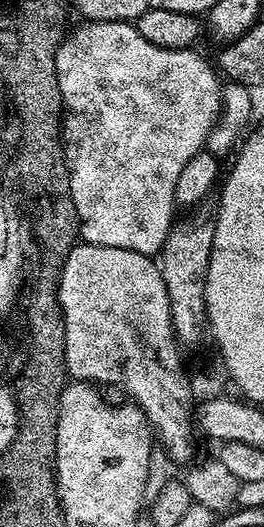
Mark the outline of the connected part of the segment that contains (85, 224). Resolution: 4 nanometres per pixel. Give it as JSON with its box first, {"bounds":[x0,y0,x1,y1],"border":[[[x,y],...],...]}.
{"bounds":[55,20,222,257],"border":[[[123,20],[81,22],[77,29],[70,31],[61,41],[57,57],[55,58],[55,70],[59,78],[59,90],[61,91],[61,107],[63,119],[61,122],[61,143],[65,150],[65,167],[67,169],[67,196],[73,206],[73,212],[77,215],[77,231],[80,239],[86,244],[95,246],[115,246],[119,250],[135,250],[144,256],[156,257],[161,247],[165,245],[165,239],[169,229],[175,223],[175,181],[179,179],[179,173],[183,166],[191,162],[196,152],[206,147],[209,132],[218,120],[222,110],[222,81],[217,81],[218,73],[214,65],[204,60],[199,53],[193,52],[192,47],[164,48],[155,46],[139,34],[139,30],[132,24]]]}

